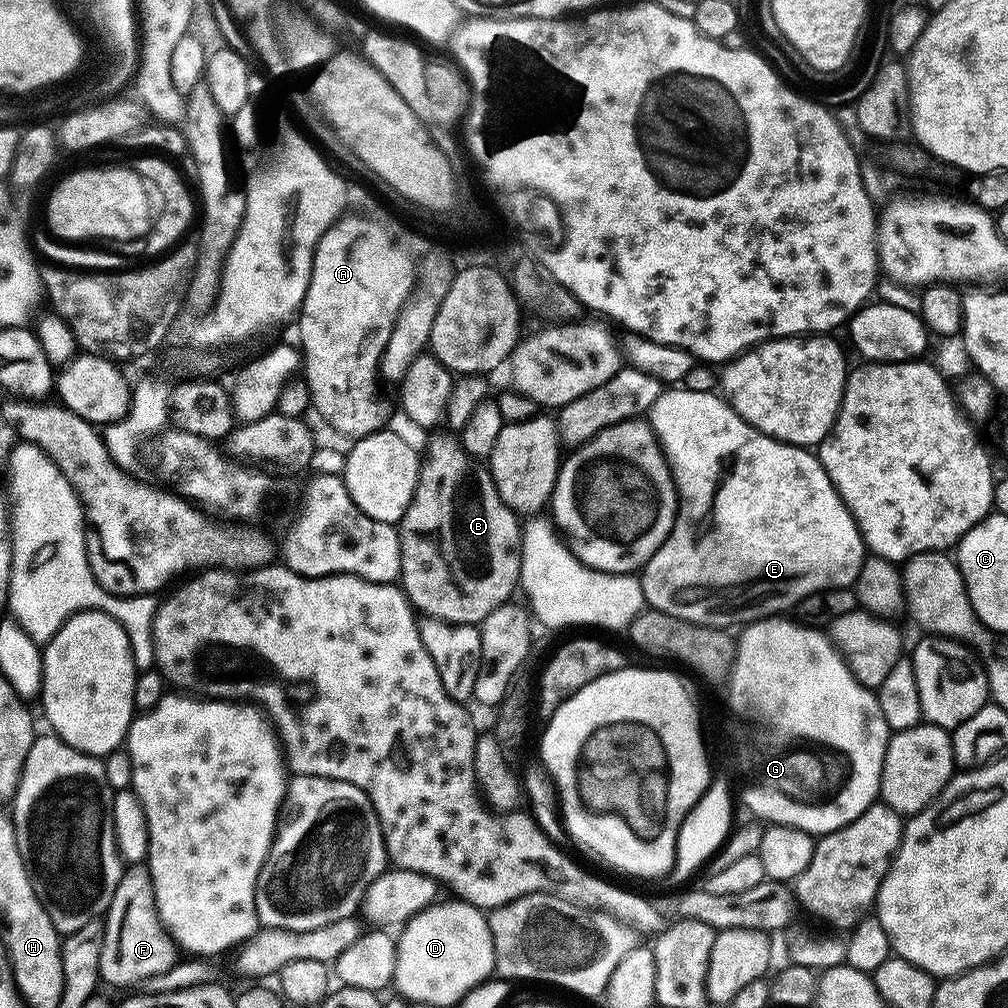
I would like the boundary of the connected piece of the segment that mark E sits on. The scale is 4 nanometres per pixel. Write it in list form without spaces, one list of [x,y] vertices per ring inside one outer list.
[[[672,386],[661,391],[660,397],[652,403],[650,423],[652,431],[656,433],[656,439],[660,441],[660,447],[664,449],[664,459],[672,470],[672,482],[676,485],[678,493],[678,507],[676,523],[673,524],[670,534],[664,539],[660,549],[648,559],[639,577],[649,609],[665,612],[695,624],[732,626],[728,624],[736,624],[739,620],[751,622],[761,617],[772,618],[777,614],[787,613],[784,612],[787,608],[795,609],[808,596],[855,585],[856,575],[859,574],[866,559],[864,540],[860,537],[860,531],[856,529],[856,523],[848,513],[847,506],[836,493],[836,487],[830,482],[826,470],[813,453],[812,456],[808,453],[811,451],[807,447],[784,444],[772,436],[762,434],[754,426],[747,424],[732,409],[727,399],[721,398],[716,392],[695,392],[683,386]]]

